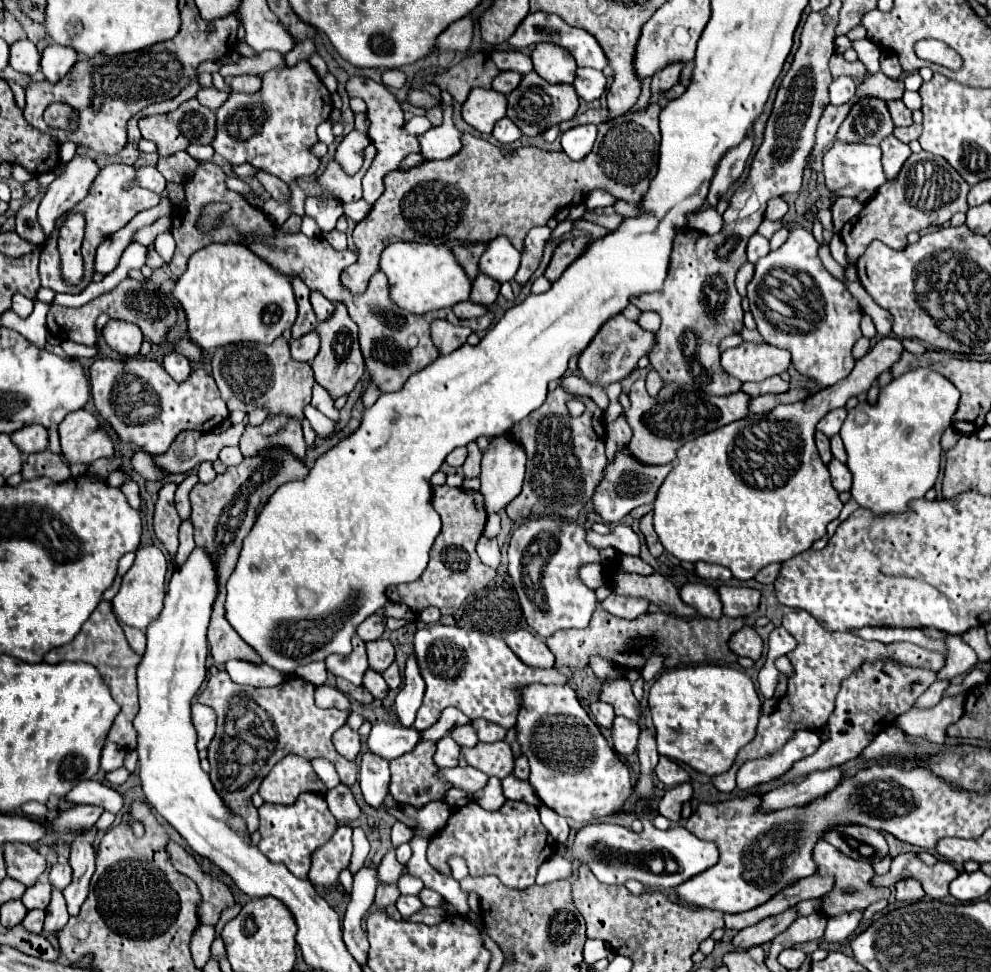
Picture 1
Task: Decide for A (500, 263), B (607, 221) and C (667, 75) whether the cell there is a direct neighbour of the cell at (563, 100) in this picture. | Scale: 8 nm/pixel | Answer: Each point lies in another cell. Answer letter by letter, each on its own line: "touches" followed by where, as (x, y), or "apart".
A: apart
B: apart
C: apart

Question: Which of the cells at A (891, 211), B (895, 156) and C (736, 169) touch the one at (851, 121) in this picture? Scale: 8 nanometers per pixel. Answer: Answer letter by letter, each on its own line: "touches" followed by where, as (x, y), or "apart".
A: apart
B: touches (884, 138)
C: apart

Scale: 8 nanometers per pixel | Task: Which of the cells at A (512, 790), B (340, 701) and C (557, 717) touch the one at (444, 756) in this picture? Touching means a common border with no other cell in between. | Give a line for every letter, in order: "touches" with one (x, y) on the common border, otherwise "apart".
A: apart
B: apart
C: apart

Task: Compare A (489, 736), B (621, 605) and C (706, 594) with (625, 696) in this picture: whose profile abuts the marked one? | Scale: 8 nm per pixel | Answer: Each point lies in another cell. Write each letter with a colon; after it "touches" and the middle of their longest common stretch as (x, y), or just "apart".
A: apart
B: apart
C: apart

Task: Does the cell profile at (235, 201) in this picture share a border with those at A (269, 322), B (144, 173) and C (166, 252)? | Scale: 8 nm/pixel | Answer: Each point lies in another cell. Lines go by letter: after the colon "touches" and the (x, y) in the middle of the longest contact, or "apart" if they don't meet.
A: touches (192, 254)
B: touches (162, 175)
C: touches (175, 248)

